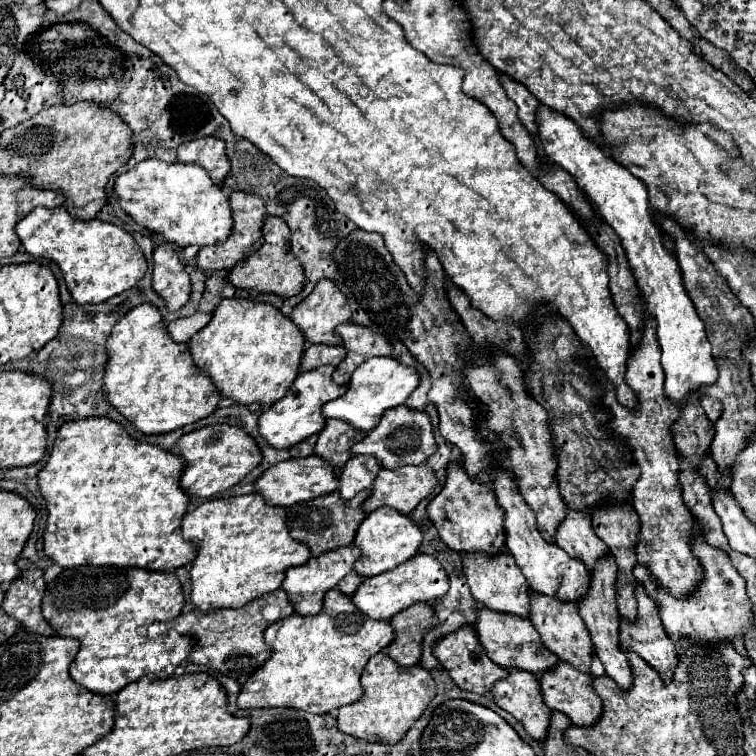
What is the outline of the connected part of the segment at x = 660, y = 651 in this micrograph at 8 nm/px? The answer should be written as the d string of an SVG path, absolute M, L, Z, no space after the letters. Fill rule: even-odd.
M637 585L635 597L637 597L637 603L639 603L639 617L633 623L627 621L627 619L621 619L621 631L619 631L621 633L621 649L623 651L633 651L639 657L643 657L659 673L659 677L663 679L663 683L671 683L673 673L675 673L675 667L679 663L675 643L667 637L665 627L663 627L663 623L659 619L657 605L653 603L653 599L649 599L649 595L645 593L643 585Z

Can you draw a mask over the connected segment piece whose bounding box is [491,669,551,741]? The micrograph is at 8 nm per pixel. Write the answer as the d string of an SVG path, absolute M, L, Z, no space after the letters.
M511 669L509 673L507 679L495 683L491 697L501 709L511 713L535 741L543 741L551 723L551 711L543 703L541 685L535 675L527 671Z

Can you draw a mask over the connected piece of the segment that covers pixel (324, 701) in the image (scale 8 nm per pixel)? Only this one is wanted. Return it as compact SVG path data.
M331 589L325 595L319 615L289 615L265 631L265 641L273 647L271 659L257 669L243 685L239 707L293 707L309 713L329 713L349 705L363 695L359 677L367 661L395 639L389 621L375 621L363 615L349 597Z

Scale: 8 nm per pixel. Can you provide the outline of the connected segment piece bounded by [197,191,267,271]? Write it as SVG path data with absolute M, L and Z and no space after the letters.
M231 193L229 197L231 201L231 209L233 209L233 231L229 235L229 239L221 245L213 245L213 247L203 247L197 253L197 265L203 271L223 271L223 269L233 269L241 259L245 259L249 253L257 251L263 245L263 223L265 223L265 203L259 195L255 193Z

